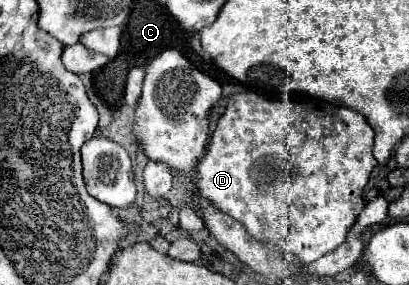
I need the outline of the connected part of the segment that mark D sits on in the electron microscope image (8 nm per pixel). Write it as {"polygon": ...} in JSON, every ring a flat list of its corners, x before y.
{"polygon":[[252,91,236,93,228,99,208,153,198,163,198,189,218,209,238,219,252,237,266,245,272,243,278,251,288,251,308,265,346,241,346,231,366,205,362,193,376,167,372,147,374,131,358,111,320,99,297,102,270,100]]}

